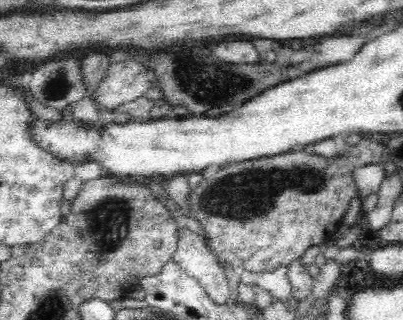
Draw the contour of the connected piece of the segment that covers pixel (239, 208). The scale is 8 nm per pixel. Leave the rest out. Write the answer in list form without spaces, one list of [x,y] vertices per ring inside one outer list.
[[[366,135],[362,143],[350,146],[349,152],[338,154],[334,159],[327,160],[316,153],[308,155],[308,153],[302,153],[302,150],[298,149],[298,153],[286,152],[284,155],[276,155],[276,157],[252,159],[252,161],[244,161],[244,163],[228,163],[222,166],[211,177],[208,177],[208,179],[203,179],[196,185],[196,189],[190,191],[188,205],[190,205],[192,213],[194,213],[194,219],[200,221],[200,225],[204,229],[204,237],[208,241],[207,248],[211,249],[211,252],[216,254],[222,263],[230,265],[230,267],[238,271],[272,272],[280,266],[289,266],[291,261],[304,258],[304,255],[306,255],[305,251],[309,247],[312,247],[312,245],[322,244],[324,241],[328,241],[339,235],[343,229],[342,218],[346,214],[351,201],[357,195],[352,171],[363,165],[380,162],[383,148],[384,144],[376,139],[372,139],[370,135]]]

